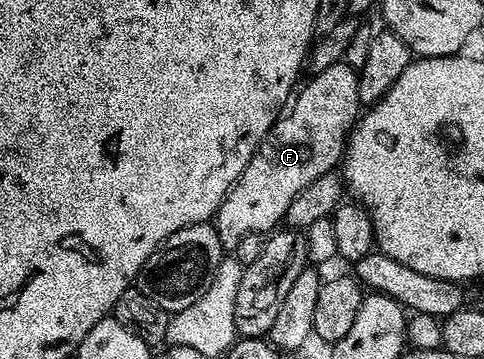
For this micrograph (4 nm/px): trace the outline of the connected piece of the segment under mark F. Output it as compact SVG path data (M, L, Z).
M340 62L333 66L325 66L325 70L314 73L310 78L312 80L307 85L304 83L298 89L285 114L280 115L275 125L267 131L253 158L249 158L249 166L245 166L245 170L237 178L235 185L227 191L227 197L215 213L213 223L219 232L224 249L235 249L237 242L241 242L245 234L254 232L267 234L278 229L284 223L293 198L297 198L297 194L301 194L301 190L305 190L309 182L317 182L321 174L334 172L340 167L347 147L347 138L351 134L351 129L355 127L355 121L361 115L357 94L359 73L345 62Z

